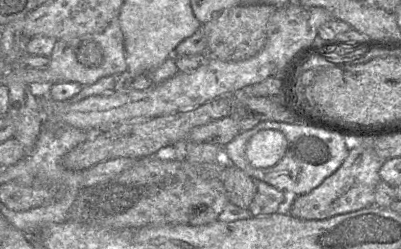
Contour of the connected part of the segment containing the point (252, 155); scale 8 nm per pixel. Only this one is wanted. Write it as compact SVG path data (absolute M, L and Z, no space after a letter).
M266 130L246 144L244 154L247 161L255 167L271 167L283 158L286 150L285 135L276 130Z

